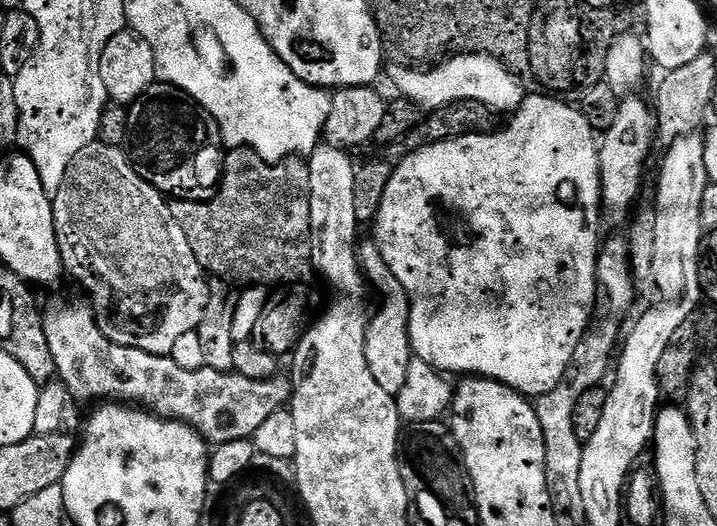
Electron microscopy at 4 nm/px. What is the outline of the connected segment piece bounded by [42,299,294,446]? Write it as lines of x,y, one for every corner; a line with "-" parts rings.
87,299
52,300
48,305
43,305
42,315
46,342
50,342
50,354
54,354
54,366
73,401
127,402
132,406
143,406
152,415
164,420
178,420
182,424
189,424
212,446
251,438
258,426
262,426
262,422
270,418
270,414
289,407
294,384
291,379
283,380
283,375
277,374
269,380
251,380
237,376
233,371
219,372
213,368
182,370
182,366
178,366
178,362
174,362
171,356
146,354
137,348
114,343
102,334
96,314

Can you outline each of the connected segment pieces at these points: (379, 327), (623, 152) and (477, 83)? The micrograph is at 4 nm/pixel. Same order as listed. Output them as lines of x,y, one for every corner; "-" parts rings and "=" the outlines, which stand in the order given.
375,239
361,243
358,248
360,267
364,269
367,283
372,284
384,295
384,301
380,309
368,321
368,333
366,334
366,362
370,366
370,374
374,374
374,382
386,390
386,394
395,396
400,393
402,386
406,386
406,373
410,371
410,362
414,358
412,343
408,337
410,331
410,297
408,291
394,278
392,268
386,266
386,262
380,253
380,247
=
633,94
621,99
618,118
614,126
603,133
599,141
600,150
600,203
603,215
612,224
620,224
629,219
640,187
644,184
644,163
648,160
648,150
654,144
654,112
640,96
=
461,54
445,59
435,66
396,66
391,69
392,84
399,95
413,100
421,109
441,108
454,102
469,100
480,102
497,114
515,113
526,95
525,85
521,84
500,61
483,54

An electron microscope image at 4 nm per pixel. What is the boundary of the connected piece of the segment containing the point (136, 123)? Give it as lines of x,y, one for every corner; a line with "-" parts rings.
157,82
151,84
128,108
128,139
126,151
136,173
150,186
164,193
172,200
211,200
220,187
222,165
226,159
222,151
220,129
211,116
200,107
199,102
190,98
173,84

